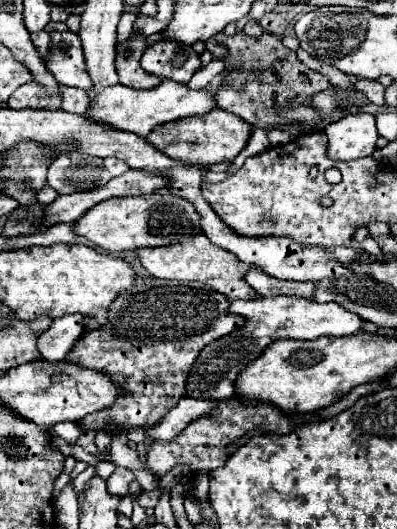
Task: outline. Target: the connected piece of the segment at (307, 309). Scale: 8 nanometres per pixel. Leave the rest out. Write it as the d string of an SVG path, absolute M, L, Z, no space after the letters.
M272 296L272 298L258 298L258 300L232 300L230 312L240 314L246 318L246 324L234 330L232 334L214 340L214 344L208 344L198 360L194 362L192 372L186 380L186 394L192 398L202 400L226 400L234 396L234 380L240 374L240 370L258 358L262 350L270 344L270 340L280 338L294 338L294 340L318 340L320 336L330 338L342 338L352 336L362 330L366 324L360 316L354 316L354 312L342 308L340 304L318 304L308 298L298 296Z

